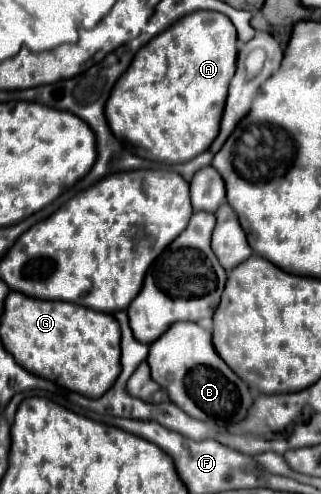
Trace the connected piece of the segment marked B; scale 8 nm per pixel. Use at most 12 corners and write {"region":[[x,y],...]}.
{"region":[[170,325],[146,361],[194,419],[236,423],[254,401],[210,331]]}

